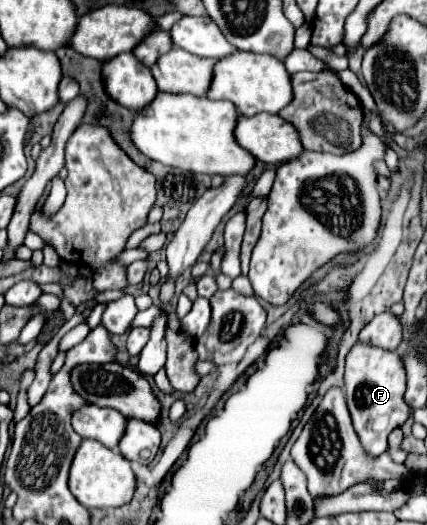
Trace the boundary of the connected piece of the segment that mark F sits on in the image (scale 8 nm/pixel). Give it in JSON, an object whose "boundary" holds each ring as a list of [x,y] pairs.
{"boundary":[[[357,342],[345,358],[345,398],[351,412],[353,428],[359,434],[361,446],[371,456],[379,456],[387,450],[387,436],[393,428],[401,428],[411,414],[411,408],[403,400],[405,370],[399,352],[389,352],[377,346]]]}

